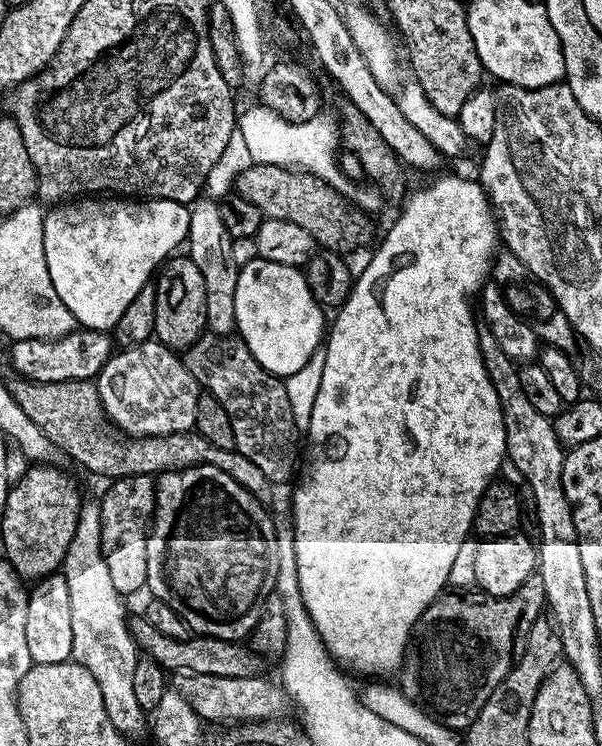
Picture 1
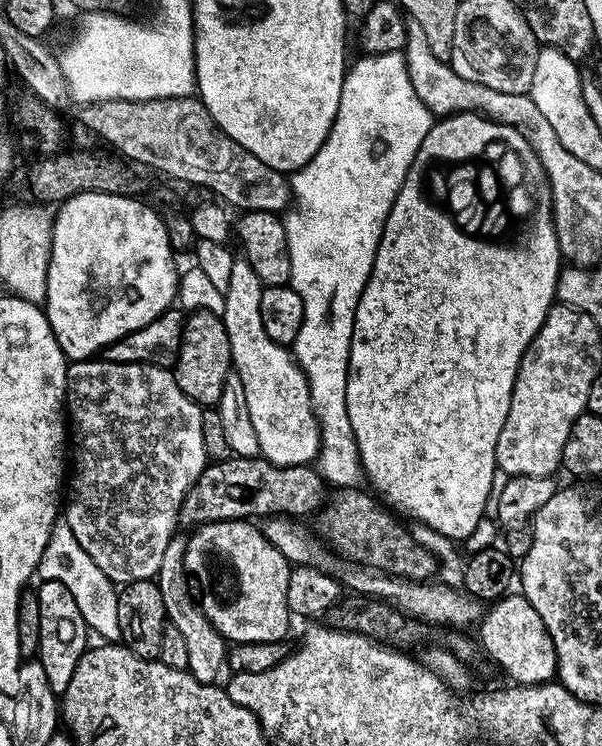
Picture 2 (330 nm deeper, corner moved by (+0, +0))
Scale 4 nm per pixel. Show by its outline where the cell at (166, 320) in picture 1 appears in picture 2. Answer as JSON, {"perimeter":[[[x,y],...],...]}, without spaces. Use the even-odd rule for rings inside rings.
{"perimeter":[[[206,309],[188,312],[184,322],[182,346],[174,365],[174,375],[182,394],[201,406],[219,405],[222,386],[233,372],[230,338],[226,334],[222,316]]]}

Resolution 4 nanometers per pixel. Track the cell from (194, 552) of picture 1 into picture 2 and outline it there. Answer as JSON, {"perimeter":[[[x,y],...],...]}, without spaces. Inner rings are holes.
{"perimeter":[[[219,520],[201,524],[186,540],[184,570],[188,574],[188,587],[192,589],[202,614],[210,618],[214,630],[218,630],[225,641],[232,644],[246,642],[283,641],[288,632],[290,613],[286,602],[286,586],[290,565],[264,536],[255,523],[247,520]]]}

